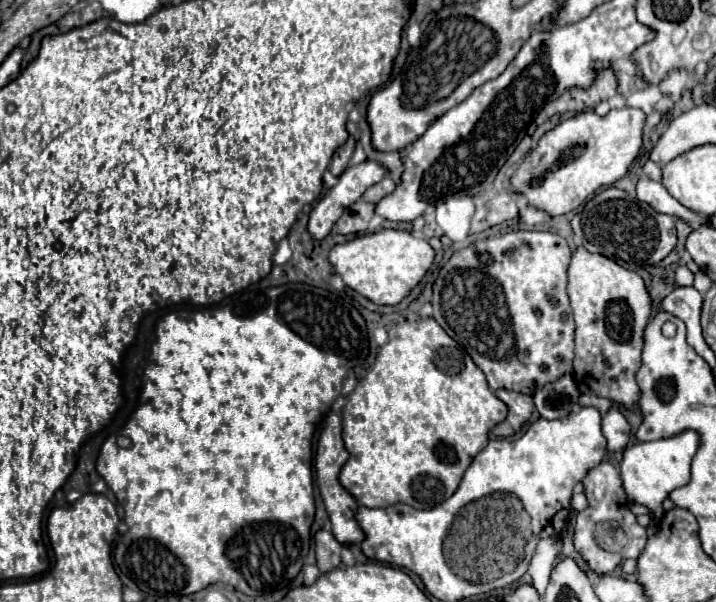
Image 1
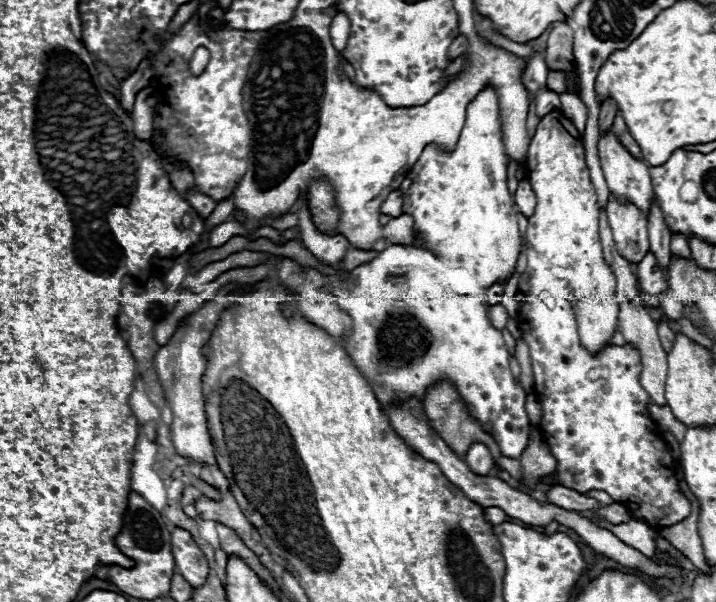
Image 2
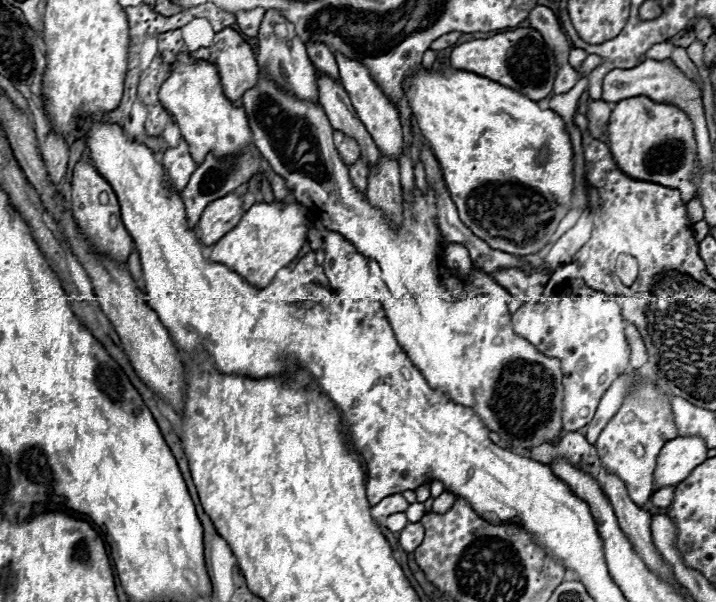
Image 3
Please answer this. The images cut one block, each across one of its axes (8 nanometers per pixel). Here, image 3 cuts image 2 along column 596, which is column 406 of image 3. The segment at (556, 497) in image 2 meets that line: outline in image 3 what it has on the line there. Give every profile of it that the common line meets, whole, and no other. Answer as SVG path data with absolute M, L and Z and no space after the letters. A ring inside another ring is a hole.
M392 494L380 500L376 506L372 506L372 516L374 520L382 520L382 518L388 518L390 514L404 512L406 508L408 508L408 502L402 498L402 494Z

